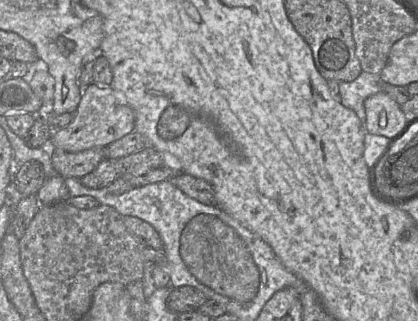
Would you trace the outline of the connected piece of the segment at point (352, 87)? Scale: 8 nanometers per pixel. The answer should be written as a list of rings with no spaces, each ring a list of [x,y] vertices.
[[[364,71],[356,80],[340,83],[340,103],[356,113],[365,129],[366,111],[364,103],[367,98],[381,92],[381,84],[380,75]]]

